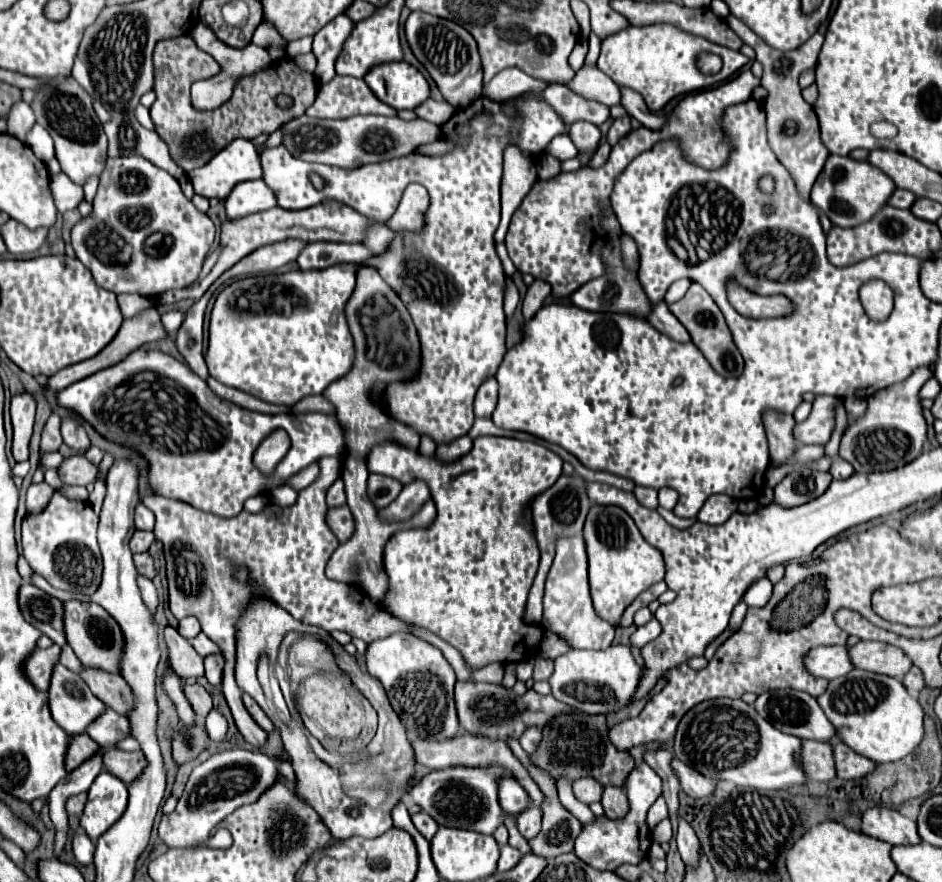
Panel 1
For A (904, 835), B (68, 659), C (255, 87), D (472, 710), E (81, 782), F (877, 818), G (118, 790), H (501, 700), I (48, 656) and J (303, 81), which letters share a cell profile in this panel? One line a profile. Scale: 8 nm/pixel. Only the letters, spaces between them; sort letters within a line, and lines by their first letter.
A F
B
C J
D H
E
G
I

